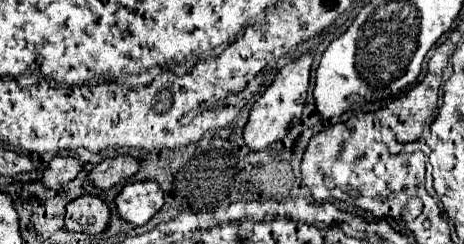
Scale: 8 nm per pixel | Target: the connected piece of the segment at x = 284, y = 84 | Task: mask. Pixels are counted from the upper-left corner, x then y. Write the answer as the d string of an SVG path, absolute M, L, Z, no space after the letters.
M303 54L299 60L283 66L279 70L279 74L275 76L273 84L265 90L265 94L253 104L251 114L249 114L249 122L243 130L243 140L245 146L251 152L259 152L265 150L267 146L271 146L273 142L279 142L291 128L291 124L295 120L299 120L301 112L303 112L303 104L307 98L307 90L309 90L309 70L311 70L311 54Z

